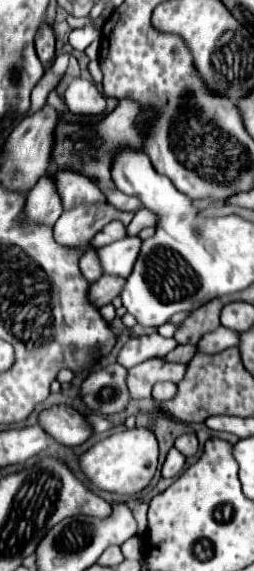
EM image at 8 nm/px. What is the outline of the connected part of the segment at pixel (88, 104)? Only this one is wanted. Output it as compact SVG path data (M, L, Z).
M75 79L65 91L65 103L73 115L101 117L105 113L105 97L87 79Z

